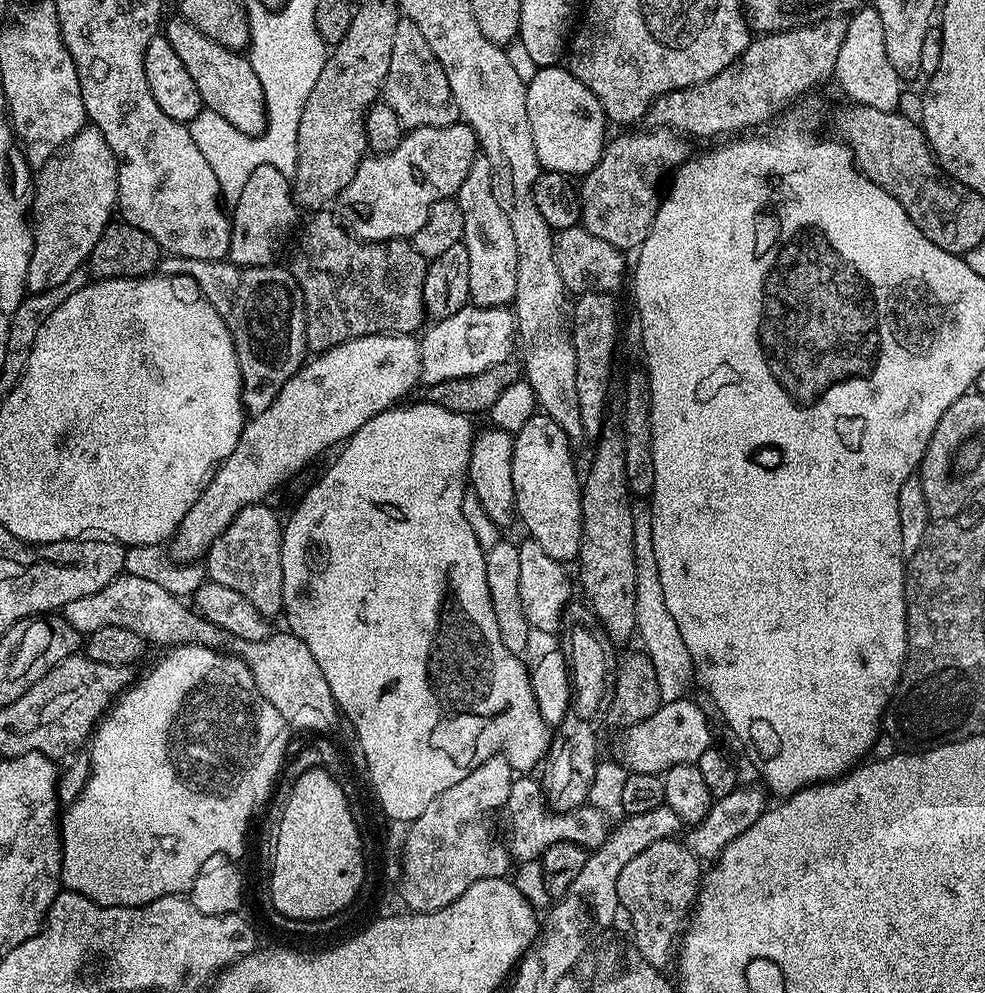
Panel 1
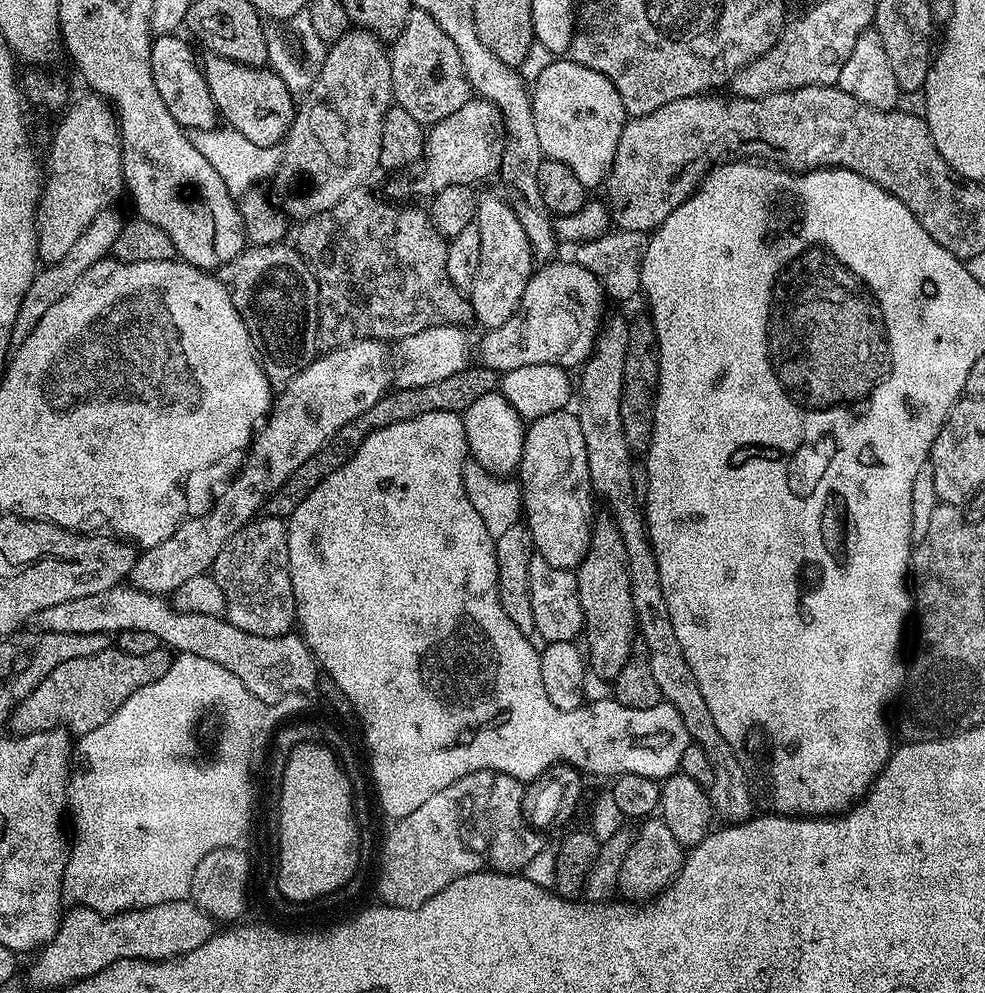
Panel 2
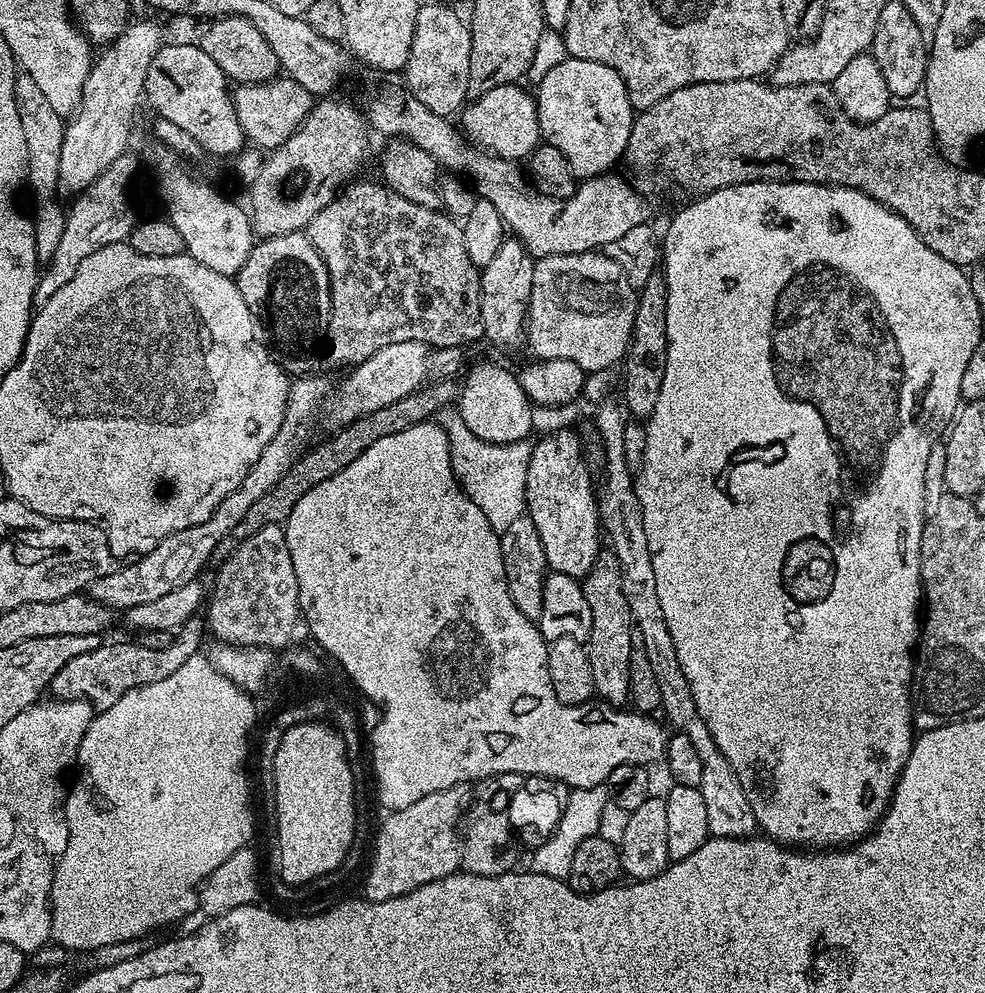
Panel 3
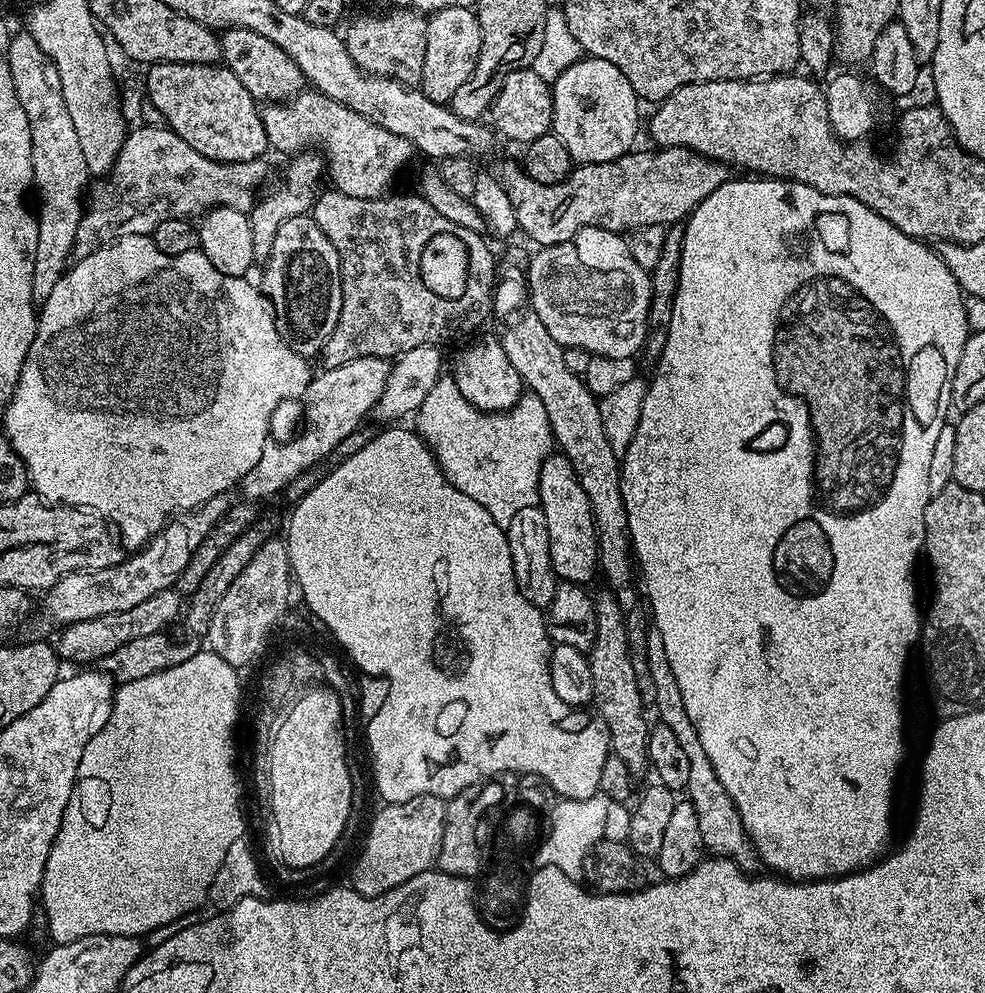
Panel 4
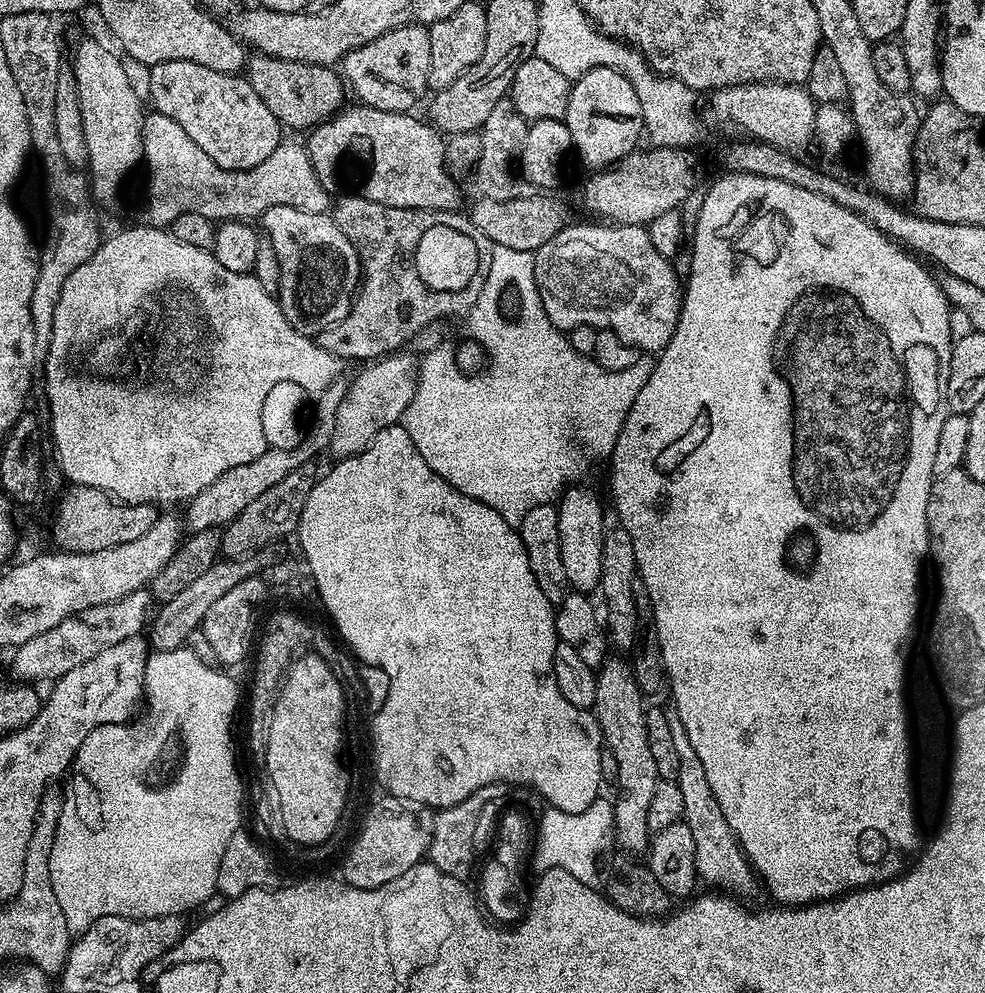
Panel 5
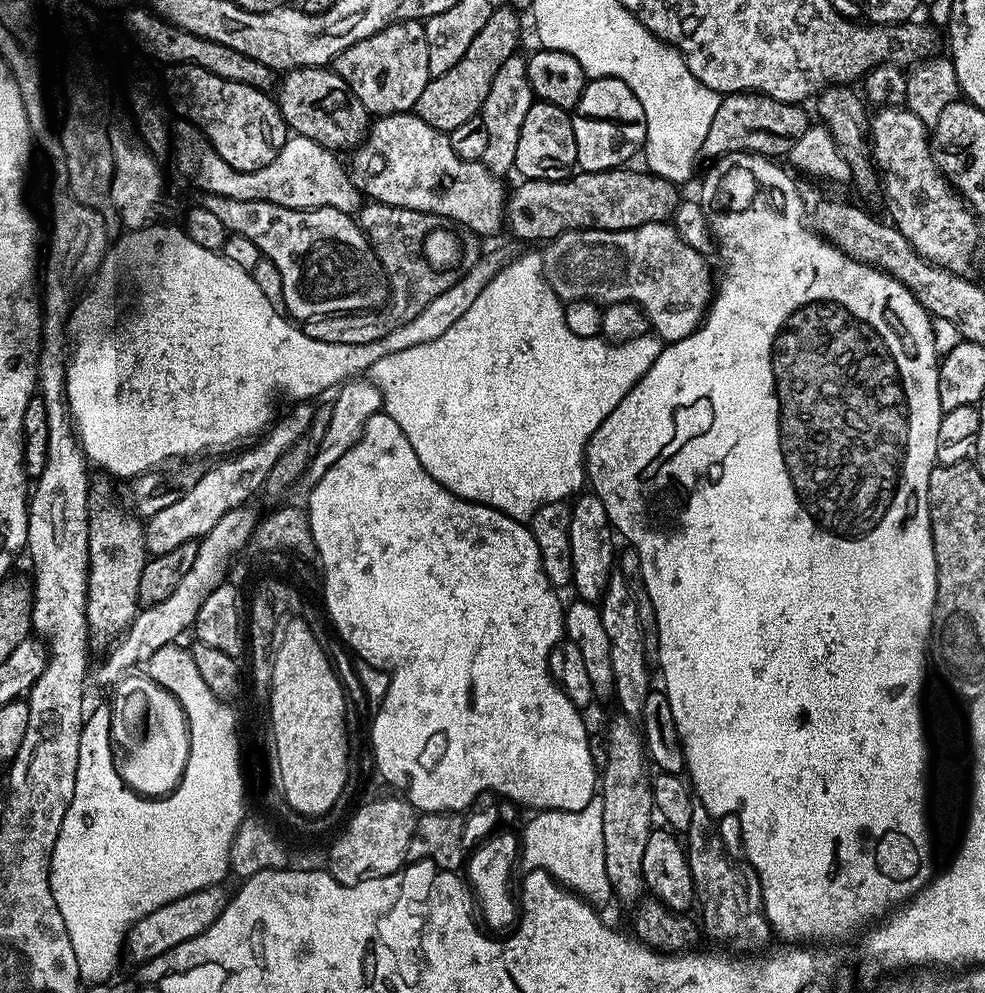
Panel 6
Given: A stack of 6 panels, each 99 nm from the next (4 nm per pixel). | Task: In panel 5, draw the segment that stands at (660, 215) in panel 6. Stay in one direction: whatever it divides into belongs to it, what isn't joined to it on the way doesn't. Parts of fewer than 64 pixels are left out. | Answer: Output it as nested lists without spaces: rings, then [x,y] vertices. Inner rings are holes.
[[[525,194],[514,198],[513,200],[485,200],[476,198],[472,204],[472,212],[470,211],[470,219],[474,226],[478,226],[478,230],[482,230],[482,234],[486,234],[486,238],[494,246],[510,246],[510,250],[526,250],[535,254],[546,242],[550,242],[550,238],[554,238],[554,234],[558,234],[569,223],[570,217],[564,209],[564,204],[560,200],[555,200],[552,194]]]

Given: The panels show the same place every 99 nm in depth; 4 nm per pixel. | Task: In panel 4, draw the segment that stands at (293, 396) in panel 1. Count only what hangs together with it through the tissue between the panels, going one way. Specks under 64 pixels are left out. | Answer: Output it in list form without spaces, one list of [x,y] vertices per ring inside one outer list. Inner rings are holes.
[[[227,495],[215,496],[199,504],[190,512],[169,519],[157,536],[152,537],[143,548],[133,551],[120,564],[93,572],[72,572],[43,593],[44,616],[52,624],[67,626],[102,614],[118,614],[140,605],[146,598],[152,598],[159,591],[172,588],[186,570],[194,550],[202,546],[202,538],[216,528],[223,516],[228,515],[230,500]]]

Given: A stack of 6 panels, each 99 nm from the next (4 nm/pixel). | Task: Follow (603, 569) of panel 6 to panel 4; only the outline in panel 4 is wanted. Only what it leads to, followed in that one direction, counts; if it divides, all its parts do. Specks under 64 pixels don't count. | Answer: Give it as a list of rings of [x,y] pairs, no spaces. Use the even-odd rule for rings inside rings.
[[[550,454],[542,462],[540,471],[540,499],[538,507],[546,514],[546,531],[550,533],[550,562],[557,577],[569,584],[588,586],[598,576],[600,547],[596,545],[596,523],[590,510],[590,498],[574,474],[574,466],[563,454]]]

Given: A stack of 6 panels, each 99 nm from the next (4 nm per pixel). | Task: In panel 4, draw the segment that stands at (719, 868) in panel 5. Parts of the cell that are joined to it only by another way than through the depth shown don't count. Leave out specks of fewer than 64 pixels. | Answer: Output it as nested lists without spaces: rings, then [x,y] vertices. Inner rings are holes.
[[[655,630],[649,631],[647,638],[648,673],[656,685],[656,702],[654,711],[657,712],[659,723],[666,725],[678,738],[682,750],[686,750],[686,758],[690,758],[690,782],[686,789],[687,799],[698,810],[698,828],[702,830],[702,842],[705,849],[713,857],[732,860],[743,872],[752,874],[757,871],[758,857],[752,840],[748,837],[746,826],[722,782],[718,782],[718,774],[714,772],[714,766],[710,758],[706,756],[706,750],[702,748],[702,742],[698,736],[698,730],[694,730],[694,722],[690,722],[690,714],[686,714],[686,705],[682,702],[682,692],[678,688],[677,679],[670,670],[669,658],[662,643],[662,636]]]

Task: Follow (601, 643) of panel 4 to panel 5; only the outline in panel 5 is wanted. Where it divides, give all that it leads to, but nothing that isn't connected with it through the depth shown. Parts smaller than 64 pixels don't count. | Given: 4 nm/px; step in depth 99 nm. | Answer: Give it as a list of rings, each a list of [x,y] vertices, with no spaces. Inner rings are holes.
[[[605,659],[596,672],[596,703],[594,705],[594,715],[600,723],[600,735],[603,747],[614,752],[615,761],[618,762],[618,774],[614,783],[616,796],[614,795],[614,840],[621,849],[632,854],[640,854],[647,849],[650,843],[650,833],[648,831],[648,815],[650,814],[650,802],[654,799],[654,786],[662,777],[658,774],[658,766],[654,766],[654,753],[650,750],[650,742],[646,738],[646,702],[641,695],[636,684],[635,674],[632,665],[627,659],[612,660]]]

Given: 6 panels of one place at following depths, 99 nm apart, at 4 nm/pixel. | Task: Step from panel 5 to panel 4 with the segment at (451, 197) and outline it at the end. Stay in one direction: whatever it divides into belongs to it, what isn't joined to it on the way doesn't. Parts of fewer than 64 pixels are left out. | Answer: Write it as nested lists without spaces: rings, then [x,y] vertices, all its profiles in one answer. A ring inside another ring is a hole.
[[[315,90],[299,92],[287,102],[269,103],[262,115],[268,147],[273,153],[319,150],[326,161],[327,179],[332,179],[331,187],[342,194],[350,194],[350,198],[373,200],[385,195],[396,175],[414,156],[409,140],[370,122],[370,118],[362,118],[362,114],[354,114],[354,110]]]

